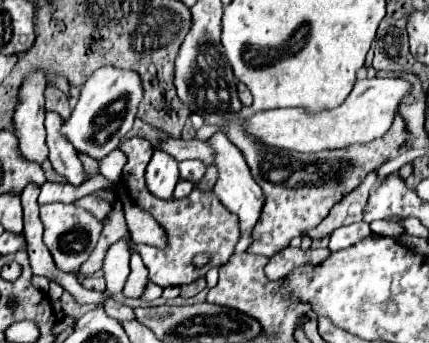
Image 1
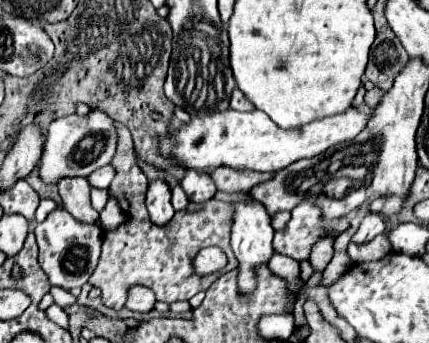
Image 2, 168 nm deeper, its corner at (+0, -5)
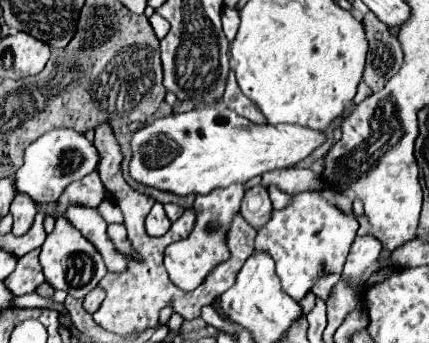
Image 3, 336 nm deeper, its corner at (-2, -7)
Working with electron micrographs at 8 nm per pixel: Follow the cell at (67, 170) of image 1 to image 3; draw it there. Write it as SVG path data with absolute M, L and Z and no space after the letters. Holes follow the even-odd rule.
M69 205L65 211L65 217L71 221L75 229L79 229L103 255L105 265L109 271L123 271L127 261L123 255L117 253L113 243L107 237L107 223L99 215L97 209L85 207L85 205Z

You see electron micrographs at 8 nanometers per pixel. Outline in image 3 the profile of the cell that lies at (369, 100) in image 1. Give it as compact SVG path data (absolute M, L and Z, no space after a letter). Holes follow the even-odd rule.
M211 105L203 109L193 109L189 113L175 113L163 119L155 119L151 125L139 129L133 139L133 159L131 159L131 177L153 185L163 191L171 191L177 195L189 193L209 193L215 187L229 187L233 183L245 183L257 175L287 169L303 161L311 155L319 145L325 143L325 131L315 131L299 125L271 125L271 123L251 123L249 119L237 115L225 105Z

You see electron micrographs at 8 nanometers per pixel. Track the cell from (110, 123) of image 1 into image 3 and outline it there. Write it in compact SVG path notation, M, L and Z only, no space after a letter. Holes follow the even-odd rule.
M67 127L51 129L27 147L25 163L15 173L15 187L19 193L31 195L33 201L41 203L57 201L65 191L65 187L93 173L97 169L97 163L99 163L99 151L85 135L79 135L77 131Z

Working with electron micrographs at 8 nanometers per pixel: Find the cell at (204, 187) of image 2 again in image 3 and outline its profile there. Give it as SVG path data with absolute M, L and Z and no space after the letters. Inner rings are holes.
M231 185L231 187L223 187L223 189L213 189L207 195L195 195L195 203L193 203L193 211L197 213L195 229L191 231L191 235L187 239L171 243L165 249L167 273L179 289L193 291L217 263L221 263L229 257L229 251L225 247L225 235L229 231L229 223L231 223L233 215L239 211L243 193L245 193L243 185Z

